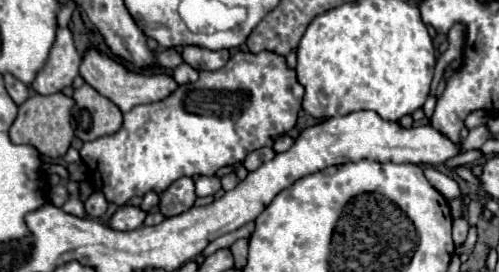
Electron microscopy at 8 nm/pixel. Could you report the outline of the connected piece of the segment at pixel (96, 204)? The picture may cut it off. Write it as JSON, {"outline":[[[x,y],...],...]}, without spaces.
{"outline":[[[94,191],[88,201],[84,203],[84,209],[90,217],[102,217],[108,211],[108,201],[104,199],[104,195],[100,191]]]}

